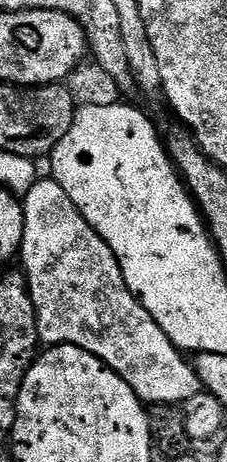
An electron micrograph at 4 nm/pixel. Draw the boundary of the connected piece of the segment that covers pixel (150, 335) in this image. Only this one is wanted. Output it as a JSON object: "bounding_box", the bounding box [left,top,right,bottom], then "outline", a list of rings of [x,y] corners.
{"bounding_box":[19,177,203,405],"outline":[[[51,177],[38,178],[36,185],[23,196],[23,206],[25,224],[19,263],[25,266],[23,274],[37,313],[38,340],[45,345],[62,343],[87,349],[87,353],[99,357],[99,361],[119,373],[146,405],[184,405],[191,397],[202,394],[203,388],[192,362],[177,350],[167,333],[159,329],[155,317],[151,317],[151,313],[147,313],[144,305],[133,296],[115,253],[86,221],[83,213],[79,213],[63,185]]]}

